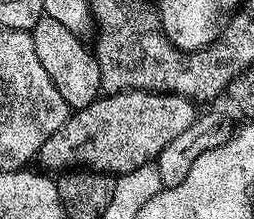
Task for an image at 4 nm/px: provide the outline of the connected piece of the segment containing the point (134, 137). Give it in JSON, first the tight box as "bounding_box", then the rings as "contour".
{"bounding_box":[38,89,198,175],"contour":[[[128,89],[125,93],[109,93],[96,98],[90,107],[75,110],[68,122],[40,148],[38,161],[48,171],[64,171],[69,167],[87,167],[97,173],[119,175],[155,162],[160,152],[178,135],[182,135],[198,116],[197,106],[178,93],[147,93]]]}

